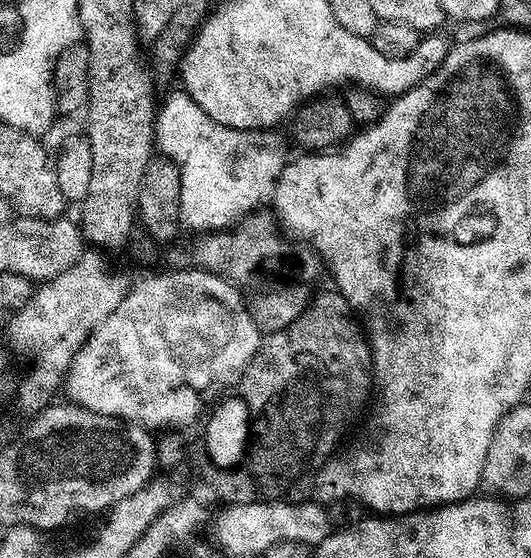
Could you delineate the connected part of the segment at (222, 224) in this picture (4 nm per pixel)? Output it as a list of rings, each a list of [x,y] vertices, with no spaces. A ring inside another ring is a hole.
[[[177,90],[169,94],[168,98],[159,105],[156,114],[156,144],[159,151],[163,155],[168,156],[178,166],[180,177],[182,178],[182,210],[180,211],[180,222],[185,229],[193,228],[196,234],[207,234],[209,232],[222,232],[231,229],[240,223],[249,212],[257,211],[261,207],[263,200],[267,201],[272,193],[276,191],[276,183],[282,174],[286,163],[286,155],[284,156],[284,140],[272,130],[249,130],[247,128],[231,128],[230,126],[222,126],[218,122],[214,122],[214,118],[210,118],[210,114],[206,114],[206,110],[202,110],[202,106],[198,106],[198,102],[194,102],[194,98],[189,96],[183,90]]]

